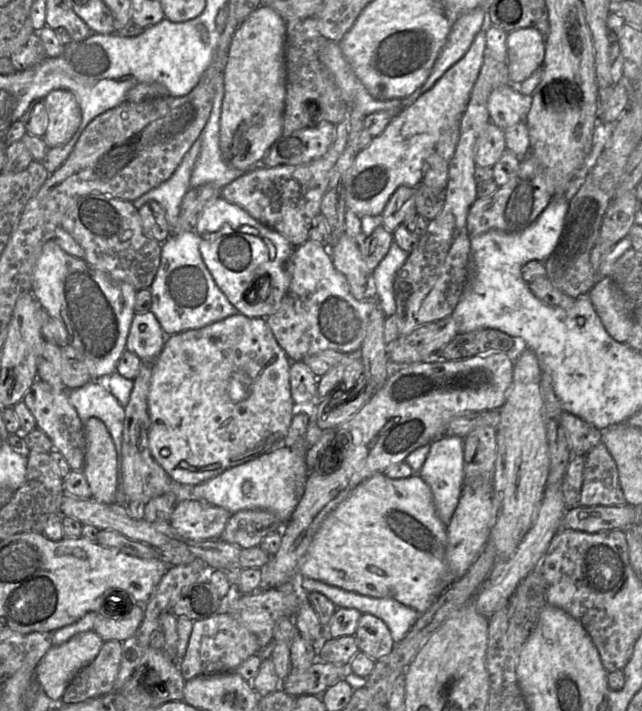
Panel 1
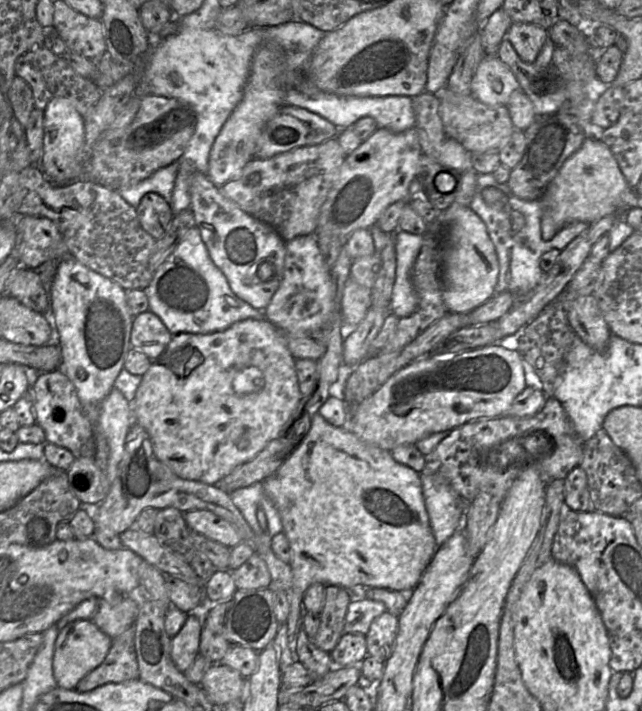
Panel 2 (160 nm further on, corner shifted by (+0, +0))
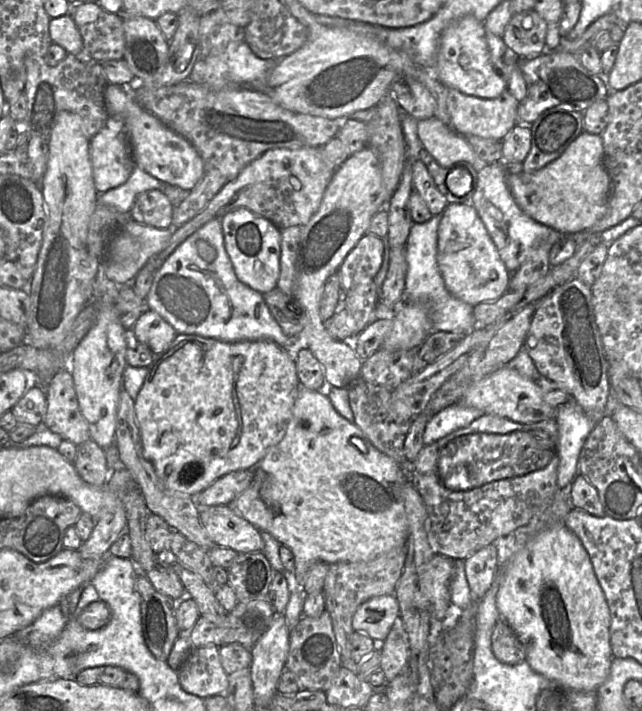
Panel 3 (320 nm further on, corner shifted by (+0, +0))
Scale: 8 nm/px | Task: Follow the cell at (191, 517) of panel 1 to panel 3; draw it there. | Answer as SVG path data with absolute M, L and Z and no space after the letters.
M230 505L201 508L200 520L214 545L231 548L238 554L263 552L260 530Z

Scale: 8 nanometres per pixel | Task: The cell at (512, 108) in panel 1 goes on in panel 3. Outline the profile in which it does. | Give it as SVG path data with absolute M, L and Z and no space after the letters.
M468 15L452 22L442 32L432 71L447 88L493 99L507 90L512 64L516 60L502 37L492 34L485 28L484 22Z

